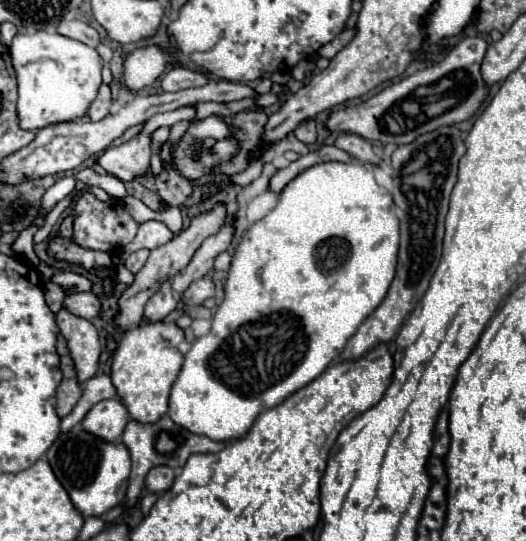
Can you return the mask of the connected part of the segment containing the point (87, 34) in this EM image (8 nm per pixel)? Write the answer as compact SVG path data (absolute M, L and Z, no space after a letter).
M63 20L63 22L59 22L57 32L67 36L67 38L79 40L87 46L97 46L99 44L99 34L89 24L81 22L81 20Z

